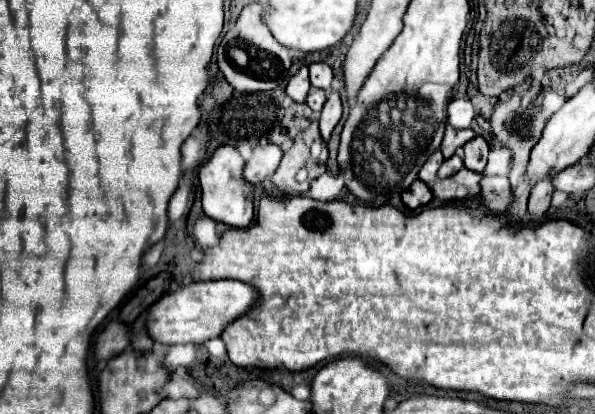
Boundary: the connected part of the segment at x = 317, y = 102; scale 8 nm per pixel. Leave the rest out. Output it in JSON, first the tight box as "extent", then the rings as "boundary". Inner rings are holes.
{"extent":[306,88,326,112],"boundary":[[[310,88],[308,92],[308,98],[306,98],[306,104],[314,110],[314,112],[320,112],[322,106],[326,102],[326,92],[320,90],[320,88]]]}

